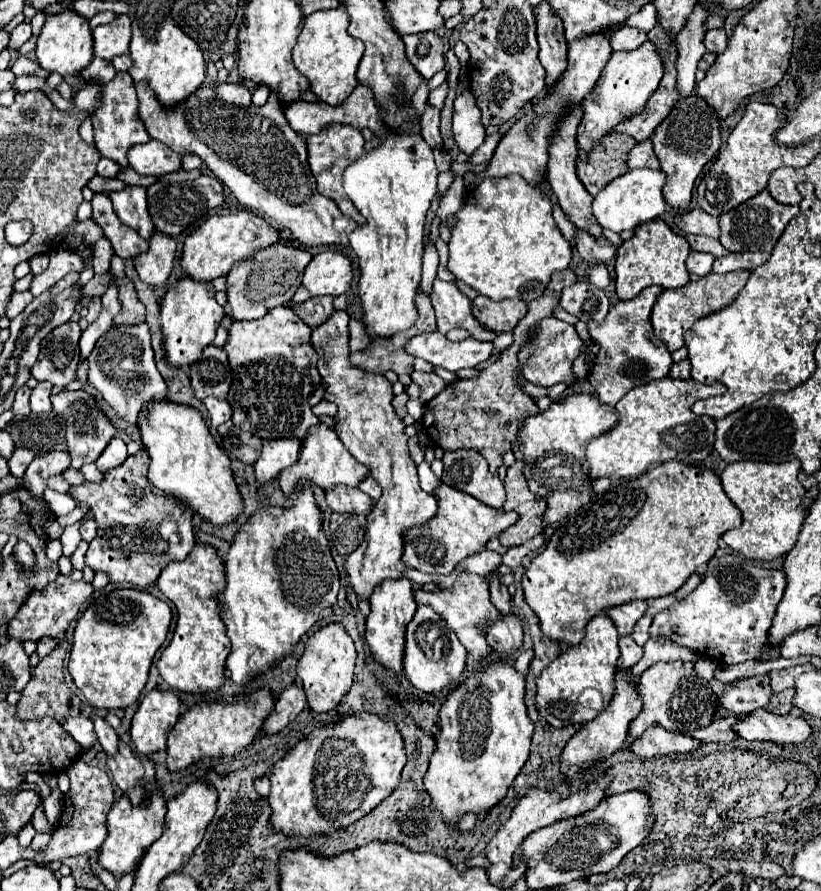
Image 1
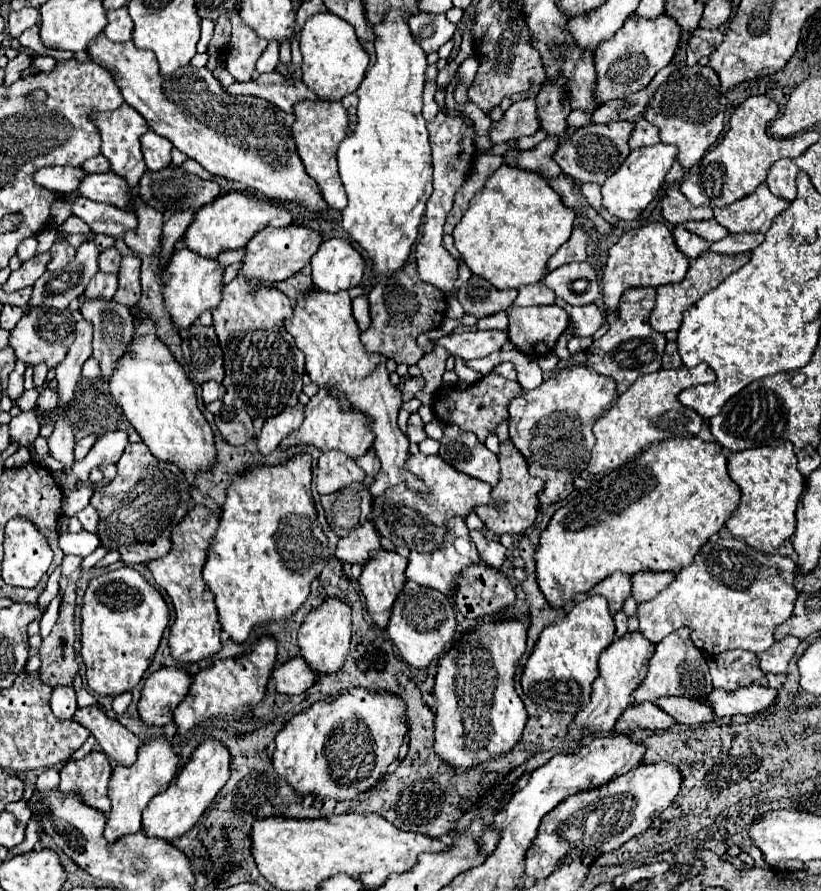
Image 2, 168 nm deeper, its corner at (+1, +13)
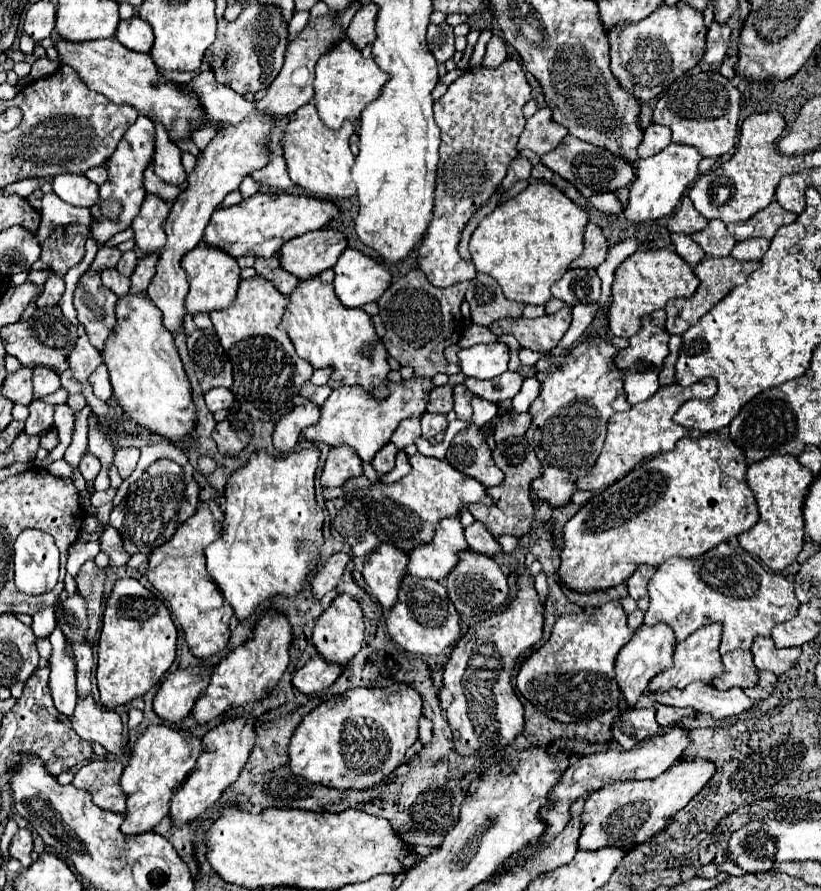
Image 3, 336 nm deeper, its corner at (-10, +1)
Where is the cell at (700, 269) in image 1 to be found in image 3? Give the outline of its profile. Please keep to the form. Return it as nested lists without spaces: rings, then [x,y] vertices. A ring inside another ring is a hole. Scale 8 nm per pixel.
[[[675,233],[675,235],[671,235],[671,241],[673,241],[675,251],[677,251],[691,267],[695,267],[699,261],[705,259],[705,251],[703,251],[689,235]]]

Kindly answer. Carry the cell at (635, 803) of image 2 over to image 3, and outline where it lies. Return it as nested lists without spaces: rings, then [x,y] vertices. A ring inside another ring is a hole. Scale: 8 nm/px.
[[[677,761],[677,765],[655,779],[613,783],[591,793],[581,813],[583,829],[577,847],[585,851],[597,851],[603,847],[621,847],[629,851],[635,845],[647,843],[705,787],[715,773],[713,769],[715,765],[711,761]]]

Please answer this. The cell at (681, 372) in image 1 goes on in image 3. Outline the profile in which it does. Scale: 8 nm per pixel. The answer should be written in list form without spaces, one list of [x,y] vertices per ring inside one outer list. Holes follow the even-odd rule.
[[[669,353],[665,367],[659,375],[659,383],[661,385],[673,385],[675,383],[675,363],[677,363],[677,353]]]

